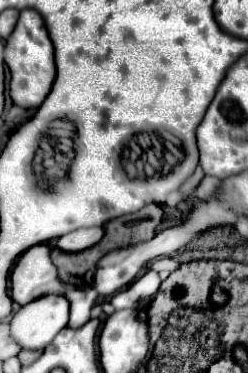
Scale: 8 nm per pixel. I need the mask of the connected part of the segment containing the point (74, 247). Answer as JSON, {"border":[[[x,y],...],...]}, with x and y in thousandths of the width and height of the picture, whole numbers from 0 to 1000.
{"border":[[[363,609],[363,614],[306,614],[226,646],[226,668],[258,678],[315,678],[339,668],[379,662],[419,630],[419,609]]]}

